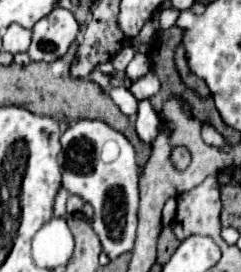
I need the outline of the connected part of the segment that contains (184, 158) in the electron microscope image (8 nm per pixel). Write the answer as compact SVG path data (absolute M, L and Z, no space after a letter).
M176 147L172 151L172 163L178 167L178 169L186 169L188 163L190 163L190 151L186 147Z

